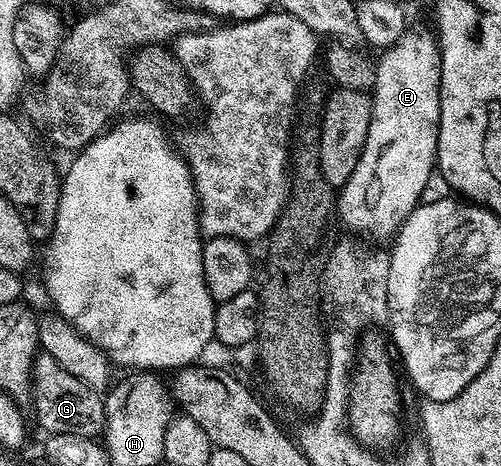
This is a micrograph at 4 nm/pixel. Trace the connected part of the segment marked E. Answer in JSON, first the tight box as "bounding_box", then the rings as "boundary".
{"bounding_box":[337,33,441,240],"boundary":[[[408,33],[401,41],[382,52],[375,66],[375,85],[371,101],[369,137],[365,137],[365,149],[361,149],[361,161],[349,181],[337,195],[337,219],[351,231],[368,235],[371,239],[390,240],[402,228],[406,219],[418,208],[424,198],[423,190],[436,170],[439,153],[439,82],[441,81],[441,57],[439,44],[427,35]]]}

